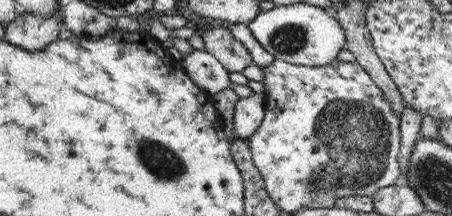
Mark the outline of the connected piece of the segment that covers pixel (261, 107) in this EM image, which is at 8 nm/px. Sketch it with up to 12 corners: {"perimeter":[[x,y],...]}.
{"perimeter":[[265,96],[237,98],[232,133],[248,140],[265,118]]}

